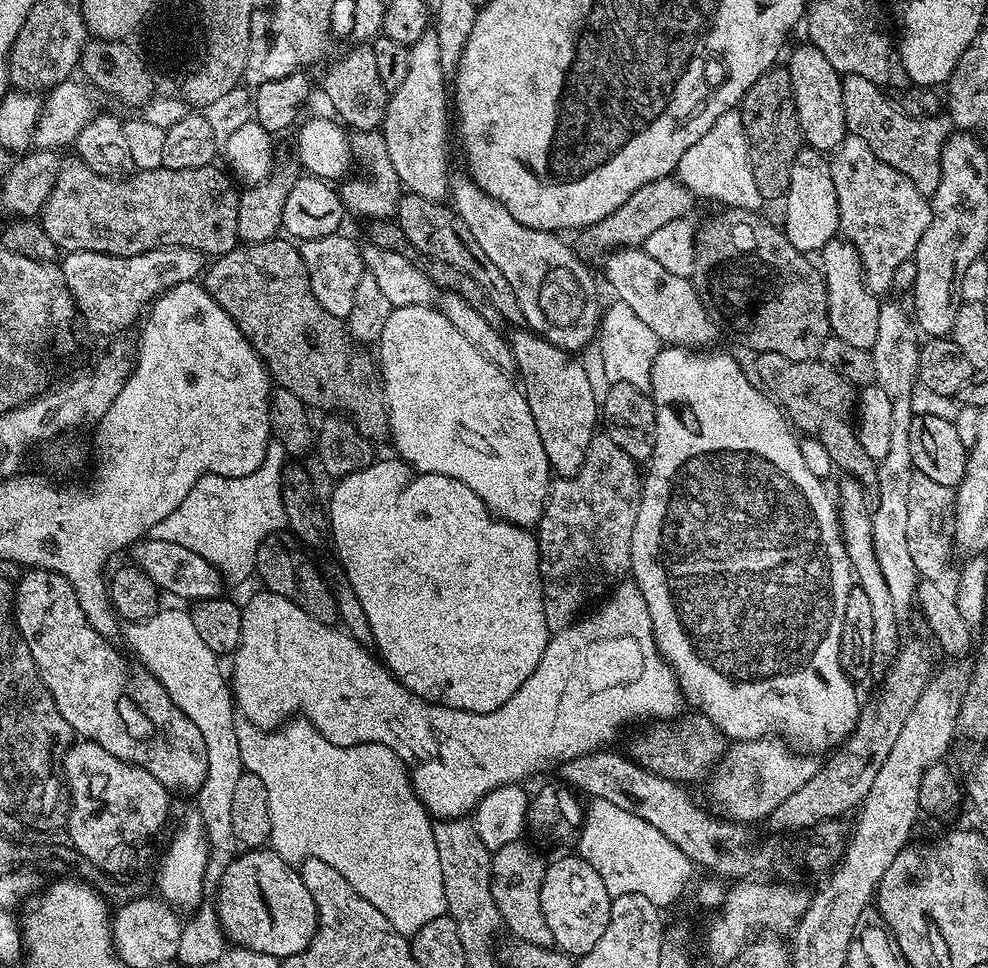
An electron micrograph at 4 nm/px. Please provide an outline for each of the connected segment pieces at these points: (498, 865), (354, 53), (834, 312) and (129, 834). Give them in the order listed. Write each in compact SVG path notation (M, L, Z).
M513 843L491 853L492 857L492 897L500 911L503 925L516 935L517 941L536 944L540 948L551 949L552 931L544 917L540 887L544 882L546 860L528 848L519 848Z
M356 42L349 52L342 53L329 66L328 73L324 76L324 92L328 95L333 110L337 112L335 115L345 125L350 124L352 129L376 130L383 125L384 108L388 105L390 93L382 86L382 78L378 78L378 65L371 43Z
M835 236L821 249L820 258L822 258L820 269L827 282L828 313L833 333L858 349L870 350L874 339L877 338L876 304L873 304L875 301L871 295L863 294L862 296L861 292L856 290L857 275L855 278L846 271L857 269L856 248L843 237Z
M81 739L64 756L62 776L72 789L67 789L66 796L70 803L66 808L66 833L71 846L90 858L95 865L112 878L119 877L127 868L136 864L136 844L148 844L160 832L160 827L168 820L169 791L163 788L158 780L136 764L114 758L102 746L91 740Z

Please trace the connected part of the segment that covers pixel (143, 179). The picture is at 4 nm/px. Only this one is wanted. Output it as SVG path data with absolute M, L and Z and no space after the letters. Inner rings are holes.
M75 163L68 164L65 168L63 165L57 171L54 186L44 199L44 207L41 208L38 217L46 234L61 249L94 250L115 256L133 256L155 248L183 244L198 249L205 257L215 258L226 255L238 246L240 192L233 177L223 167L220 169L207 164L190 170L176 170L161 166L136 170L128 174L133 176L117 178L112 174L95 172L89 164Z

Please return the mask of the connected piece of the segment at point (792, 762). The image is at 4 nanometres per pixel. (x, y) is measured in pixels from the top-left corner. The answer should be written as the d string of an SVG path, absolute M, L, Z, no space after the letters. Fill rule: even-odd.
M780 738L741 740L733 743L730 750L716 761L710 772L712 800L729 821L767 821L769 814L778 810L778 806L782 806L782 802L786 802L786 798L790 798L798 786L806 786L806 782L814 778L818 761L812 756L799 756L787 746Z

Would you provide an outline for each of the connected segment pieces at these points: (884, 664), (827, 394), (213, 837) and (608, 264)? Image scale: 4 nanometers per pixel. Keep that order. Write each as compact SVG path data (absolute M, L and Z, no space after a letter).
M848 474L840 484L840 500L838 496L838 519L840 522L840 537L844 539L846 554L850 558L850 566L855 583L866 590L866 598L870 598L872 611L872 662L877 669L884 670L901 655L902 639L900 640L900 624L896 621L898 609L890 594L890 586L886 586L886 578L882 578L882 566L876 561L874 550L874 530L872 529L872 513L870 496L864 493L864 488L855 480L855 475Z
M761 352L755 357L756 360L756 376L755 379L769 393L775 396L775 399L783 406L789 417L801 420L806 427L809 428L811 435L820 440L822 446L829 451L833 465L837 469L848 468L844 470L856 470L852 468L868 468L873 467L874 461L866 454L866 450L862 450L862 446L856 437L856 426L854 423L854 413L858 407L858 392L849 380L842 378L842 374L838 374L828 364L815 360L791 360L782 354L774 352Z
M159 609L147 620L129 623L124 638L132 644L145 671L158 678L174 704L190 722L194 722L194 726L198 726L206 745L207 776L196 793L196 811L203 818L204 831L208 835L208 876L216 883L221 880L226 866L240 852L239 840L233 832L230 807L231 795L242 771L234 722L234 700L225 685L224 688L222 686L217 653L212 652L199 637L187 611Z
M643 247L615 249L603 257L602 263L604 276L616 291L615 299L630 306L630 310L634 310L634 314L638 314L638 318L642 318L642 322L646 322L646 326L650 326L650 330L654 330L656 337L665 345L693 350L715 345L712 344L716 340L713 313L706 307L701 293L689 277L670 274L670 270L666 270L662 262L654 262Z

